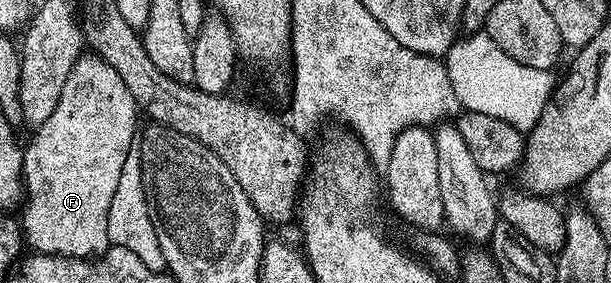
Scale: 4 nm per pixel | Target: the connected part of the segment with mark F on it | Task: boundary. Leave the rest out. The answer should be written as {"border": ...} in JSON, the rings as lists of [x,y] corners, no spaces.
{"border":[[[82,54],[67,77],[51,117],[35,128],[33,140],[23,147],[24,199],[19,222],[24,242],[28,246],[30,243],[34,252],[89,261],[109,250],[107,213],[111,209],[111,197],[115,197],[115,185],[119,185],[119,173],[123,173],[123,161],[127,161],[135,147],[133,134],[137,131],[137,115],[137,102],[131,97],[127,85],[123,85],[123,77],[119,77],[119,73],[115,73],[100,55]]]}

